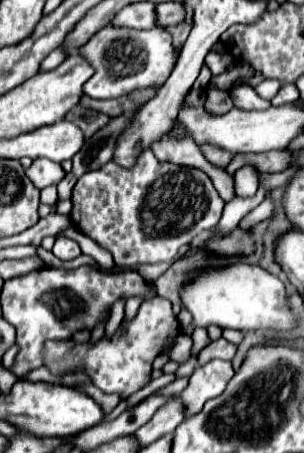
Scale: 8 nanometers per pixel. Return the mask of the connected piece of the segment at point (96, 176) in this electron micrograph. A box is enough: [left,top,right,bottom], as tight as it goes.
[71,148,225,266]

